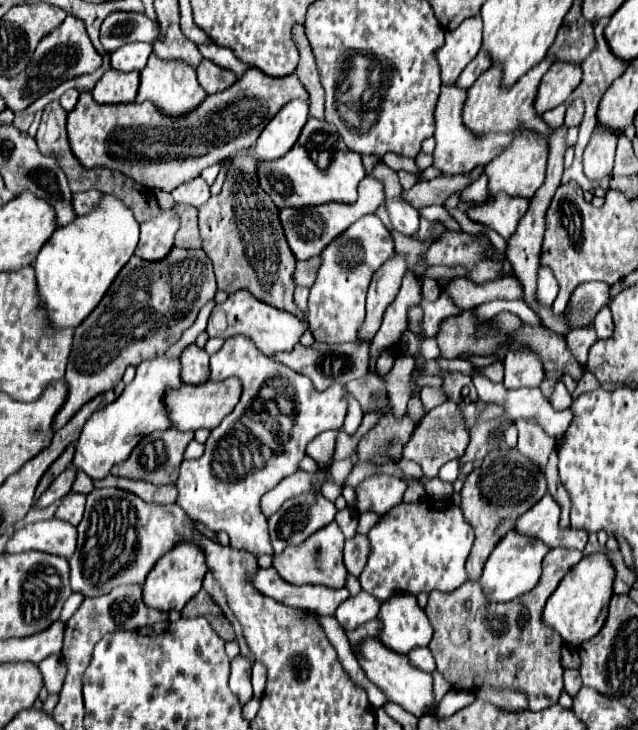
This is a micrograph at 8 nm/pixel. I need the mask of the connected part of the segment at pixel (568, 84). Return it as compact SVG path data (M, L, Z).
M556 61L546 71L546 75L538 85L538 93L534 101L536 115L542 115L544 111L564 103L578 83L580 83L580 67L564 65L564 61Z

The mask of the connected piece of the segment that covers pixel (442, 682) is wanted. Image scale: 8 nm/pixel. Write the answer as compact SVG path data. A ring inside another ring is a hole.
M436 669L434 671L425 671L432 674L434 682L434 698L436 701L440 701L442 697L452 688L450 683L444 679L443 675Z

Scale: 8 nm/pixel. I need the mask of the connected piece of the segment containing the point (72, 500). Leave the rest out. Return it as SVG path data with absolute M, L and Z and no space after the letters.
M80 493L66 495L56 511L56 517L62 521L68 521L72 525L78 525L82 519L82 513L84 513L84 501L86 501L86 495L80 495Z

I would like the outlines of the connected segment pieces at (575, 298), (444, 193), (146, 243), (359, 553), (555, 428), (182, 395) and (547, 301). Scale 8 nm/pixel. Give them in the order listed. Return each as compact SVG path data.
M586 281L572 291L564 319L572 329L580 329L592 325L594 315L606 305L610 305L610 287L600 281Z
M474 167L470 173L460 173L452 177L436 177L430 181L418 181L410 191L404 191L404 199L410 201L416 209L424 205L442 205L452 193L460 193L468 185L472 185L480 175L484 173L484 167Z
M170 195L158 197L158 205L162 213L140 225L142 233L136 255L142 259L160 259L174 245L174 233L178 229L178 219L172 213L174 201Z
M356 533L352 539L346 539L346 543L344 543L344 565L346 565L348 573L358 577L366 565L368 553L370 553L370 541L366 535Z
M472 375L472 381L476 385L478 397L482 399L482 403L494 403L500 405L504 409L504 413L516 421L516 419L528 419L534 421L538 425L544 427L544 431L552 437L560 437L560 433L564 433L564 429L568 429L570 421L572 421L572 411L564 409L564 411L554 411L554 407L550 405L550 401L542 395L540 389L506 389L504 383L492 383L490 379L486 379L484 375Z
M230 377L224 381L206 381L200 385L188 385L182 383L178 389L168 389L164 393L164 409L166 409L166 417L170 421L170 427L176 427L180 431L196 431L200 427L206 429L214 429L216 425L220 425L220 421L226 417L228 411L232 411L240 399L242 387L240 387L240 379L238 377Z
M540 267L538 271L538 287L536 287L536 301L540 305L552 305L552 301L556 299L558 293L558 285L556 279L552 275L552 271L548 267Z

